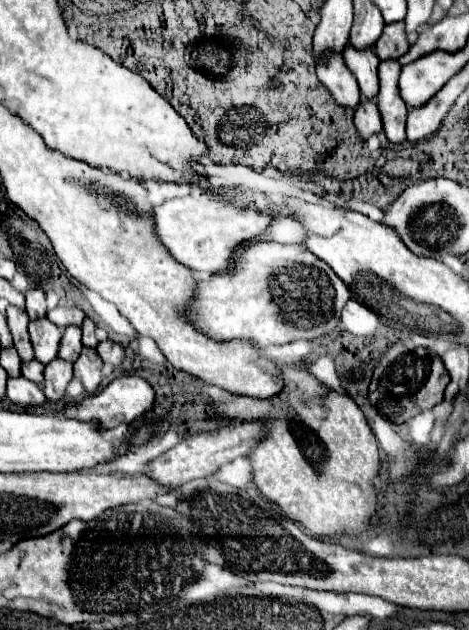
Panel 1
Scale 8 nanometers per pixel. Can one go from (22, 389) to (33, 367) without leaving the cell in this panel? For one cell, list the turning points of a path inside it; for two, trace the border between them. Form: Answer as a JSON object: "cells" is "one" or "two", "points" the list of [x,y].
{"cells":"two","points":[[21,375],[24,378],[27,378],[28,380],[35,382],[39,387],[42,388]]}

